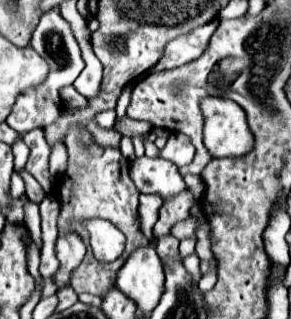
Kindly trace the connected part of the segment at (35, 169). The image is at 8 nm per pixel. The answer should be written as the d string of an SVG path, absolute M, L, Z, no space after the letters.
M34 129L34 131L23 135L23 138L31 151L25 169L40 183L46 192L51 192L55 179L49 172L50 147L44 139L42 129Z

